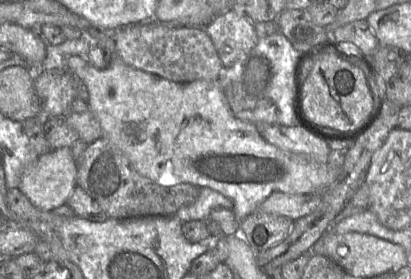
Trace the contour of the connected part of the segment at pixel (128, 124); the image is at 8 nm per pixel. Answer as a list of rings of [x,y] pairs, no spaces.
[[[98,38],[93,46],[103,47],[111,65],[103,70],[93,67],[84,57],[71,56],[66,61],[57,46],[47,44],[42,64],[45,70],[68,69],[88,90],[88,107],[98,119],[102,135],[117,146],[131,166],[154,183],[170,187],[189,183],[215,190],[233,202],[233,212],[241,221],[274,193],[311,194],[328,189],[338,178],[343,165],[343,151],[330,152],[326,164],[316,163],[304,155],[285,151],[268,143],[250,122],[236,118],[228,105],[219,81],[194,80],[178,83],[126,65],[118,56],[114,38]]]

